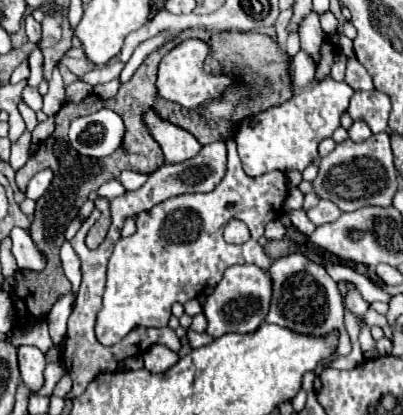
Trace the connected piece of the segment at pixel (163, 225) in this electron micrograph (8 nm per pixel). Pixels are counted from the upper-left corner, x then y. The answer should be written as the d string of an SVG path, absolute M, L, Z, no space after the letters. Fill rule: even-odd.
M228 137L226 145L228 173L214 191L178 195L150 211L138 213L136 235L116 243L108 261L104 303L96 319L96 339L102 345L116 345L136 325L168 325L172 303L186 303L198 297L206 287L214 287L230 265L254 263L262 269L270 267L270 257L264 253L258 239L264 235L264 225L278 219L282 213L282 201L288 195L286 175L274 171L260 177L248 177L240 165L234 139ZM230 219L240 219L248 225L250 239L246 243L228 245L224 241L222 231Z

